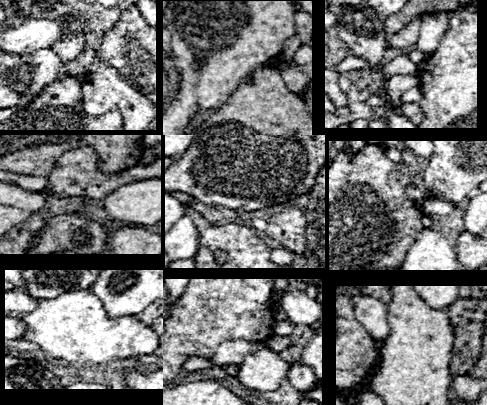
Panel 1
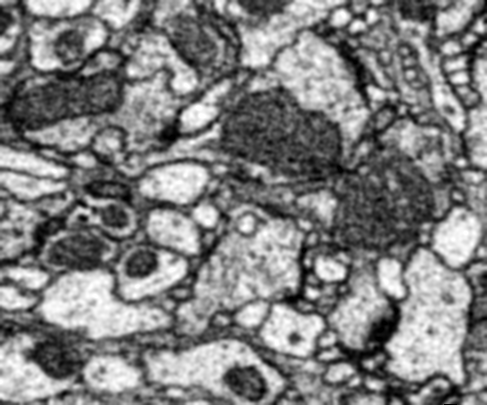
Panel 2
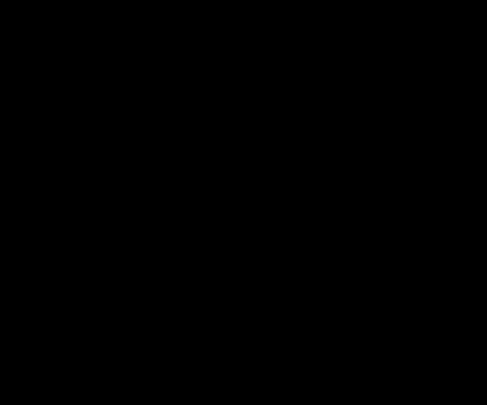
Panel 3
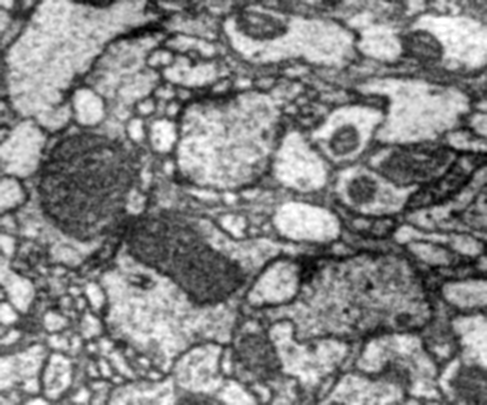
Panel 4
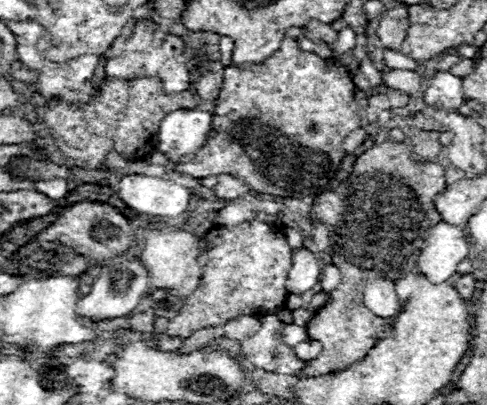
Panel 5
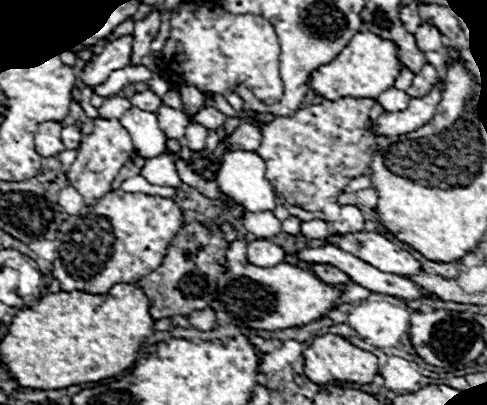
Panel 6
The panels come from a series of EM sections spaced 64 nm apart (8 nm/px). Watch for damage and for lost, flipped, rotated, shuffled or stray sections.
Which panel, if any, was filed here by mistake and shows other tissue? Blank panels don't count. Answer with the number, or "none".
6

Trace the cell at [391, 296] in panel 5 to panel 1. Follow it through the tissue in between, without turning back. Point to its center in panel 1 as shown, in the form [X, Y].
[372, 314]

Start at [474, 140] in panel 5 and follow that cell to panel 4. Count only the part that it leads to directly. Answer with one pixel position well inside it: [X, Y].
[0, 247]

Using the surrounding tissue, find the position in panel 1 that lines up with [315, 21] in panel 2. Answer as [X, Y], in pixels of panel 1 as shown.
[264, 53]

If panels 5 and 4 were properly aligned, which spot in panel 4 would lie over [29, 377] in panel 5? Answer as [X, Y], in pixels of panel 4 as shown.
[441, 45]

